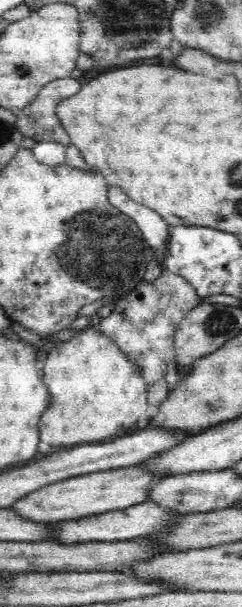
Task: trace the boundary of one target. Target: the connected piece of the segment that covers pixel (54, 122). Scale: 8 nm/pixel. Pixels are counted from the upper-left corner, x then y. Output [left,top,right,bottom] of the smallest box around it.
[16,77,80,147]

